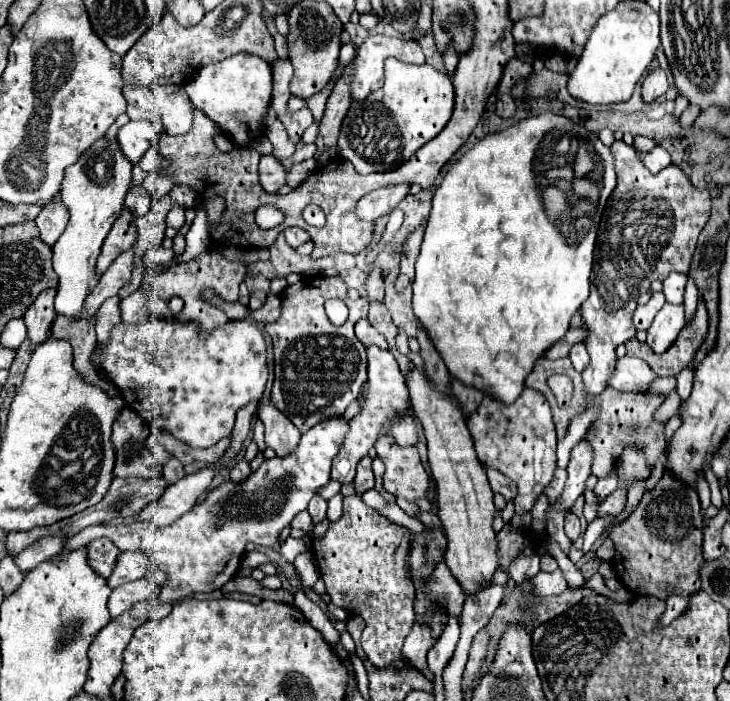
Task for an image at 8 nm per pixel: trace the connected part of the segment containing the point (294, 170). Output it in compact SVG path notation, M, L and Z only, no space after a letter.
M304 160L304 162L296 164L296 166L292 166L290 172L288 172L288 182L286 182L286 184L288 184L290 188L300 186L300 184L316 170L316 166L318 166L316 160Z

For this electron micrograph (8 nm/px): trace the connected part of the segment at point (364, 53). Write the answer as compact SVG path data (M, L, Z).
M370 36L356 50L356 70L352 82L352 98L362 100L378 90L384 82L384 60L394 56L408 64L424 64L424 54L418 42L390 36Z

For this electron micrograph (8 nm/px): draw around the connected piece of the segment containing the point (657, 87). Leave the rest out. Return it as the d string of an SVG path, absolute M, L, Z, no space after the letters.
M656 68L656 70L652 70L652 72L646 76L646 80L642 82L642 100L644 100L646 104L650 104L650 102L654 102L656 98L660 98L666 90L668 90L666 74L664 74L664 70Z

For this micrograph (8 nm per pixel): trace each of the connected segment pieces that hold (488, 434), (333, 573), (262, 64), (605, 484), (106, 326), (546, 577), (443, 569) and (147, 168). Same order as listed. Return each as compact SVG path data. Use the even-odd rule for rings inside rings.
M524 388L516 402L502 404L500 400L484 394L478 410L468 418L468 430L474 438L474 448L486 466L494 466L504 476L514 478L518 494L514 498L516 512L528 512L538 494L542 494L548 480L556 470L556 430L550 414L548 400L534 388Z
M360 496L344 498L342 518L336 522L330 522L330 528L322 538L312 540L312 554L318 562L320 578L326 584L326 592L332 604L348 610L350 614L364 618L366 628L362 632L362 648L368 660L376 666L386 666L388 662L402 658L400 648L414 622L414 586L410 580L406 580L406 574L404 574L406 552L408 552L406 528L380 516L374 508L366 506Z
M240 52L222 62L208 64L188 80L186 92L190 102L208 118L212 118L222 132L228 132L226 136L234 144L248 146L256 138L264 136L260 116L268 108L272 96L272 70L266 60L248 52Z
M612 472L612 476L606 476L606 478L600 478L594 488L594 492L600 496L600 500L604 500L610 492L614 492L618 486L618 474Z
M118 296L108 298L108 300L100 306L100 310L96 312L96 316L98 316L98 322L96 322L96 334L98 334L98 344L100 344L100 348L112 338L114 326L122 322L120 310L118 310L118 302L120 302Z
M560 570L550 572L550 574L538 572L538 574L530 580L530 590L532 590L532 594L538 596L538 598L546 598L546 596L550 596L550 594L560 594L560 592L564 592L566 588L568 588L568 584L566 584L566 580L564 580L564 576L562 576Z
M444 560L434 568L432 578L428 580L426 586L428 586L428 590L432 594L436 594L436 598L446 598L446 612L448 614L460 616L462 604L466 600L466 594L460 590L460 584L452 576L452 572L448 570Z
M152 147L142 157L139 166L145 172L156 172L162 174L162 170L168 166L168 162L160 156L157 148Z

